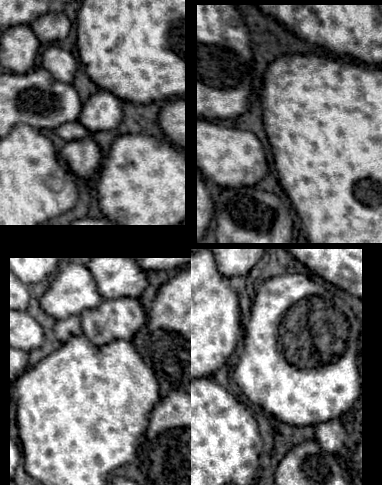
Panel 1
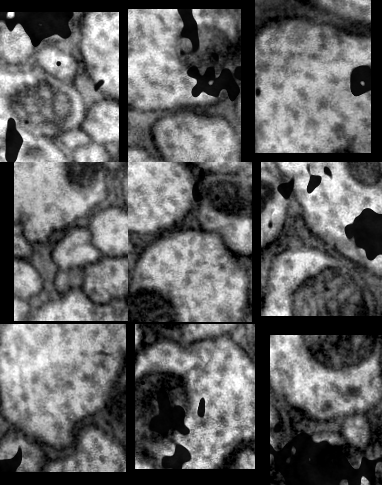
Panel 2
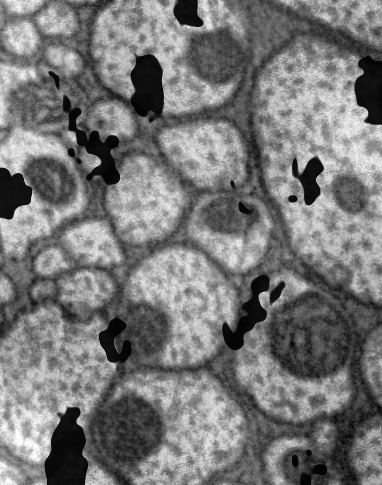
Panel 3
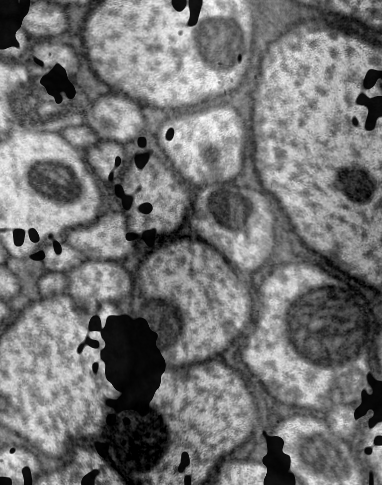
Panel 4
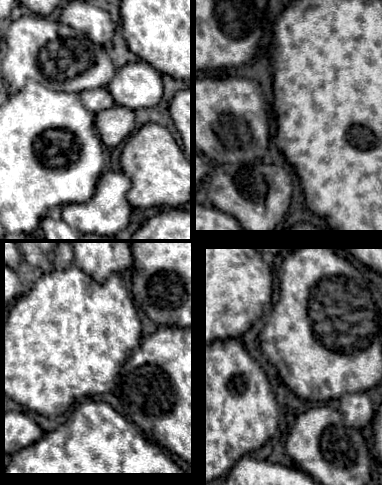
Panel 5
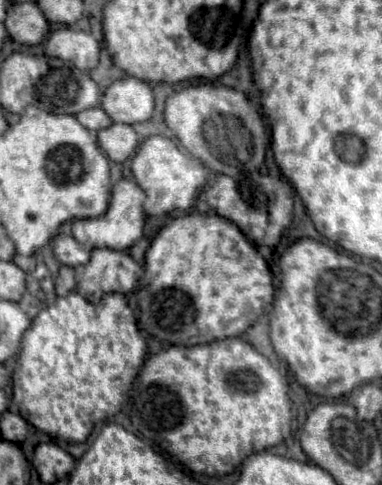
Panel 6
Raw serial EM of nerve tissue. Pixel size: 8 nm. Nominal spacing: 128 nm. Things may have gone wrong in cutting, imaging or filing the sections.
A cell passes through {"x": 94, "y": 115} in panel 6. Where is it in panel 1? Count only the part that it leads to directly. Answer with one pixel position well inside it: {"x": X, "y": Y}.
{"x": 70, "y": 131}

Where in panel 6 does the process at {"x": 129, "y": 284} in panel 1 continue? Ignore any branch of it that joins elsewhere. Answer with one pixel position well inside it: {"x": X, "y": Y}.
{"x": 123, "y": 225}

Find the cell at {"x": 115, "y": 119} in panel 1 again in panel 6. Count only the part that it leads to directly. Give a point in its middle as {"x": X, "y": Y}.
{"x": 129, "y": 101}

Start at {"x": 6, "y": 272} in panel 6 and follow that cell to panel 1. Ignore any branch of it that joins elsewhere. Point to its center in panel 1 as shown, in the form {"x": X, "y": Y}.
{"x": 19, "y": 329}

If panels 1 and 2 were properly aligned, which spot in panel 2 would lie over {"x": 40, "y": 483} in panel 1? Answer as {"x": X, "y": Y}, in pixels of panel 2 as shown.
{"x": 13, "y": 429}

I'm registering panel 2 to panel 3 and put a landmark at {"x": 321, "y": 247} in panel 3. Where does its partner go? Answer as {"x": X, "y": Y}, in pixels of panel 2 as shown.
{"x": 338, "y": 217}

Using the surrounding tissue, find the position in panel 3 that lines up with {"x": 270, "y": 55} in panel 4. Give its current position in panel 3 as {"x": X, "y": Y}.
{"x": 265, "y": 65}

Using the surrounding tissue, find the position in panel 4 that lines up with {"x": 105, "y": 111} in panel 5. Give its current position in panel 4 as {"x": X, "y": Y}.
{"x": 94, "y": 144}

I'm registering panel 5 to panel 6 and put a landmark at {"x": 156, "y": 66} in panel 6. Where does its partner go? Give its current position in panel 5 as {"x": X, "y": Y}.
{"x": 172, "y": 51}

